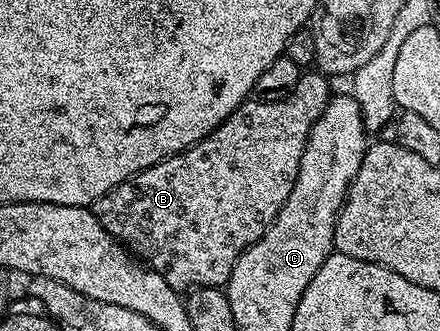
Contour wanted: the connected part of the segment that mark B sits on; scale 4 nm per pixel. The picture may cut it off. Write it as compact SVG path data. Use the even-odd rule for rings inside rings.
M305 72L299 84L295 84L295 92L284 100L245 101L215 128L215 132L203 136L203 140L191 148L151 168L143 168L143 172L123 180L110 194L99 196L91 207L93 214L111 237L150 270L159 272L159 276L178 292L188 292L198 286L224 287L237 257L267 233L275 216L279 216L279 208L283 208L287 196L291 196L307 136L330 100L329 82L330 79L320 72Z

